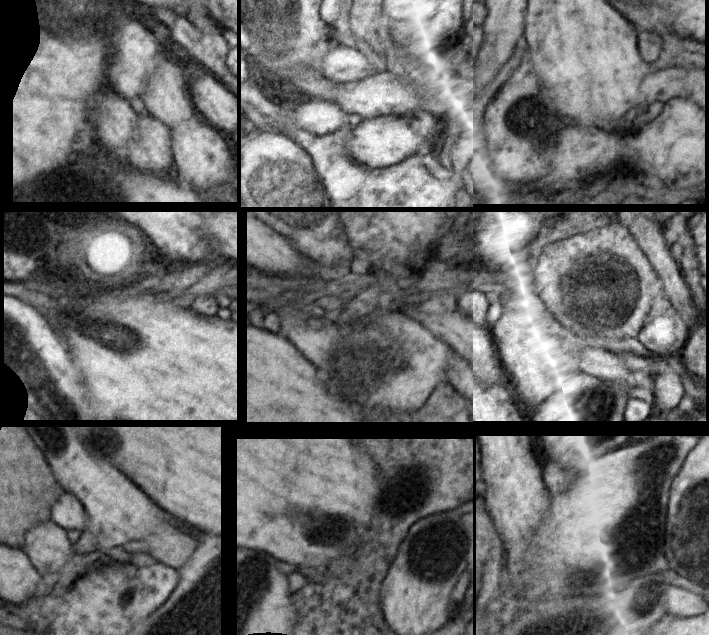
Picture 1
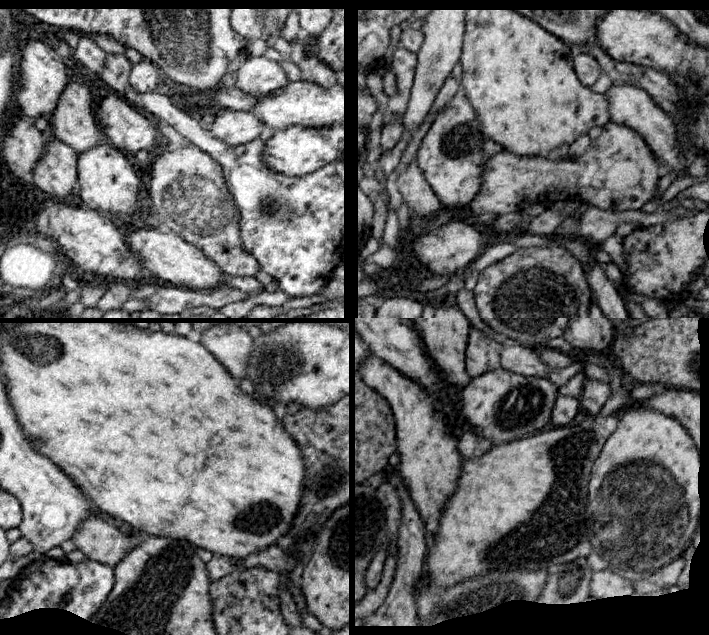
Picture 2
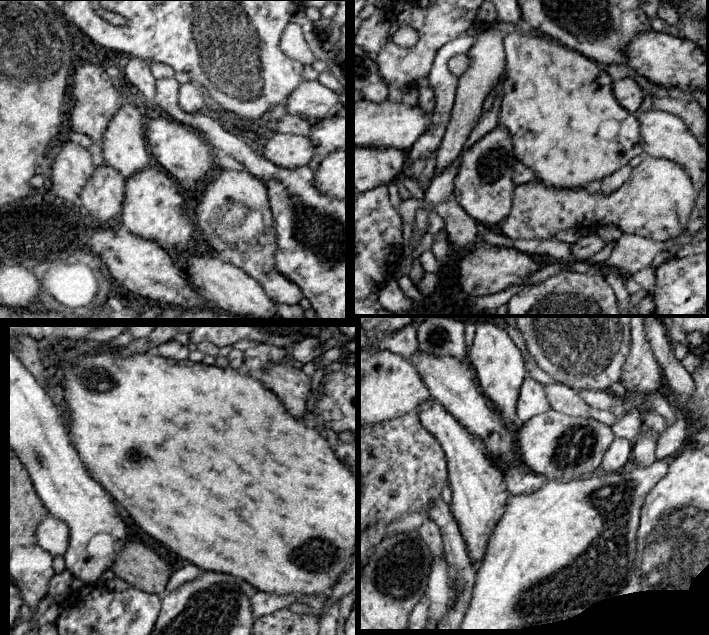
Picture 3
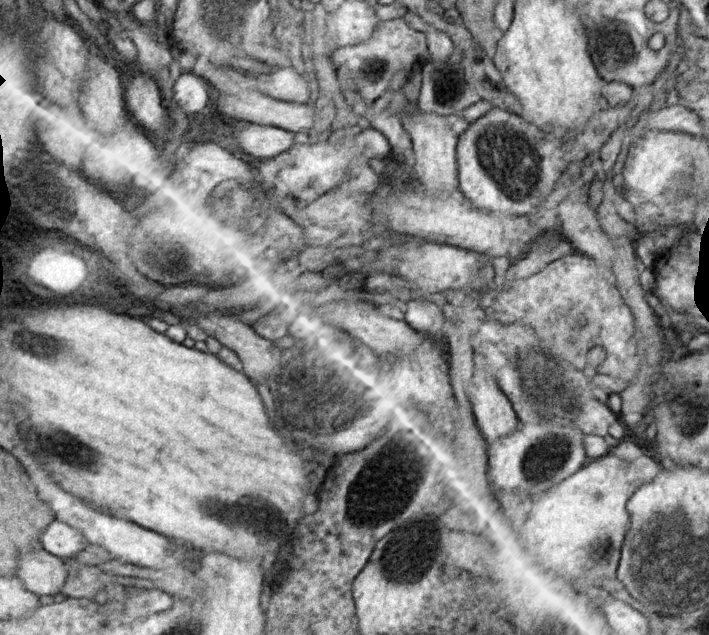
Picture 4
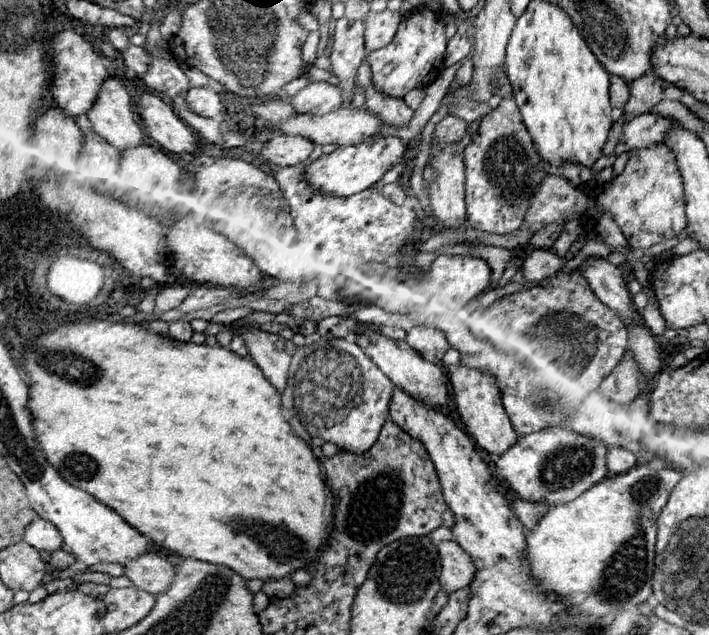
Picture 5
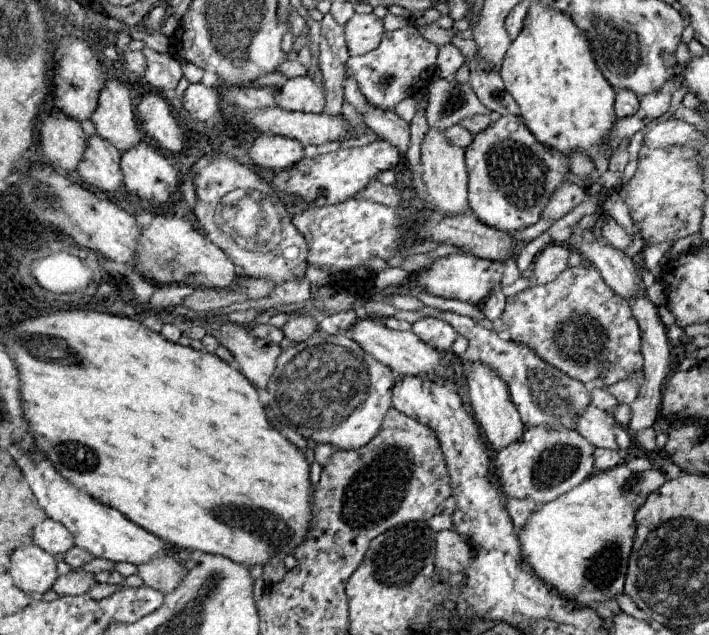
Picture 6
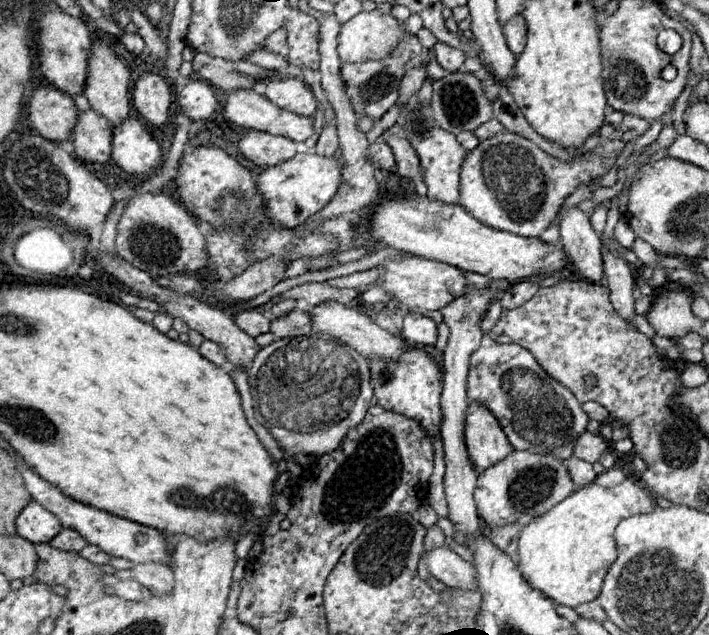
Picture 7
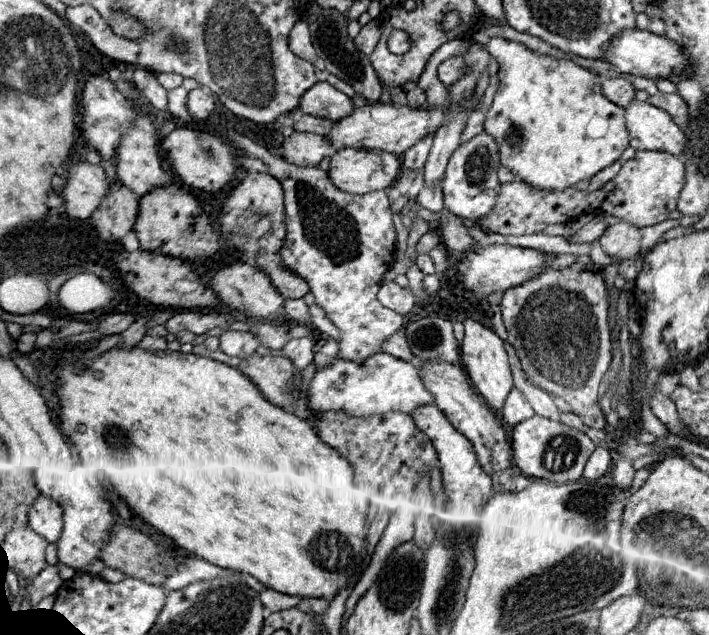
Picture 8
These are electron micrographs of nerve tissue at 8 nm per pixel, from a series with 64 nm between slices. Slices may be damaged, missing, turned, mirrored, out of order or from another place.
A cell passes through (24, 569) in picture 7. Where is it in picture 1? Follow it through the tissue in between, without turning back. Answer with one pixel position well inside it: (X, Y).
(48, 546)

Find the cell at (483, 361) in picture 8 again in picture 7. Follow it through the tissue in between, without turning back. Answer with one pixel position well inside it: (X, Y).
(487, 444)

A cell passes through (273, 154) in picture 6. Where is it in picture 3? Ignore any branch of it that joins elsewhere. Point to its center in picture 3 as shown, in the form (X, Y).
(289, 151)

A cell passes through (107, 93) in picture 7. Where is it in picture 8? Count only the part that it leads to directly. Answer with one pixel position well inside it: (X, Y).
(139, 166)

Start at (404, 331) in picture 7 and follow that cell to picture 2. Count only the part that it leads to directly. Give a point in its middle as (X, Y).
(402, 315)

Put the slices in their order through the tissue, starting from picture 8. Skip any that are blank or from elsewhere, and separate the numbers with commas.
8, 3, 2, 1, 5, 6, 4, 7

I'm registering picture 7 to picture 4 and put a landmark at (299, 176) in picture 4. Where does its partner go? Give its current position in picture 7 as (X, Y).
(303, 186)

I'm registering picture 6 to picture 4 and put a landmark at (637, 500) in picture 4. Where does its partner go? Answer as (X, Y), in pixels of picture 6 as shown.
(645, 511)

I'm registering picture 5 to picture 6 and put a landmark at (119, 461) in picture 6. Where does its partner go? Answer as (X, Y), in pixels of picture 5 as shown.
(119, 467)

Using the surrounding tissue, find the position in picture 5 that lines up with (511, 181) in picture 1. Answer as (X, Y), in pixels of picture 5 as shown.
(480, 234)

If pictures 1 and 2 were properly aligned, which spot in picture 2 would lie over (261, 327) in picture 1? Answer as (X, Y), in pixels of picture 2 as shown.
(171, 331)

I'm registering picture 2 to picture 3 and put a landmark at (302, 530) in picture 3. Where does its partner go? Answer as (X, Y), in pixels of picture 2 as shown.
(252, 495)

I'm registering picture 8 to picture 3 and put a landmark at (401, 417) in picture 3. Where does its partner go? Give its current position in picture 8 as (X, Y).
(392, 413)

